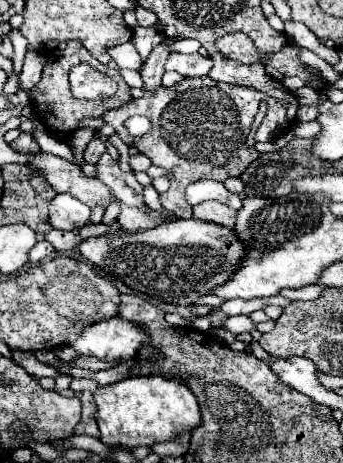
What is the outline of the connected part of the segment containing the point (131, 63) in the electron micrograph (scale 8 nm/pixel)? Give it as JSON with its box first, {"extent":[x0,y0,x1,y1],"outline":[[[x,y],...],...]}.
{"extent":[109,43,141,69],"outline":[[[125,43],[125,45],[117,45],[117,47],[111,47],[109,49],[109,55],[111,59],[119,65],[119,67],[125,67],[125,69],[139,69],[141,67],[141,61],[139,61],[139,53],[135,51],[133,43]]]}

